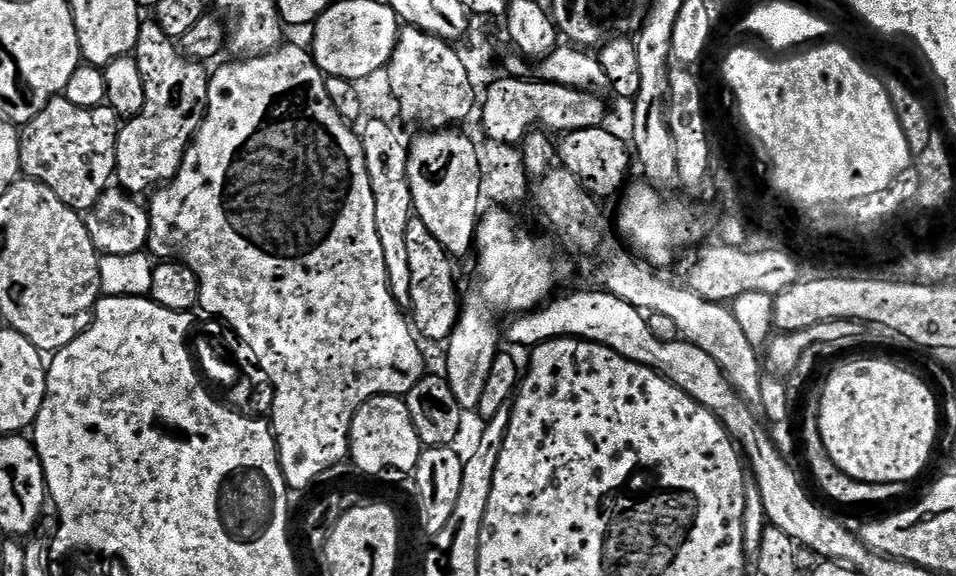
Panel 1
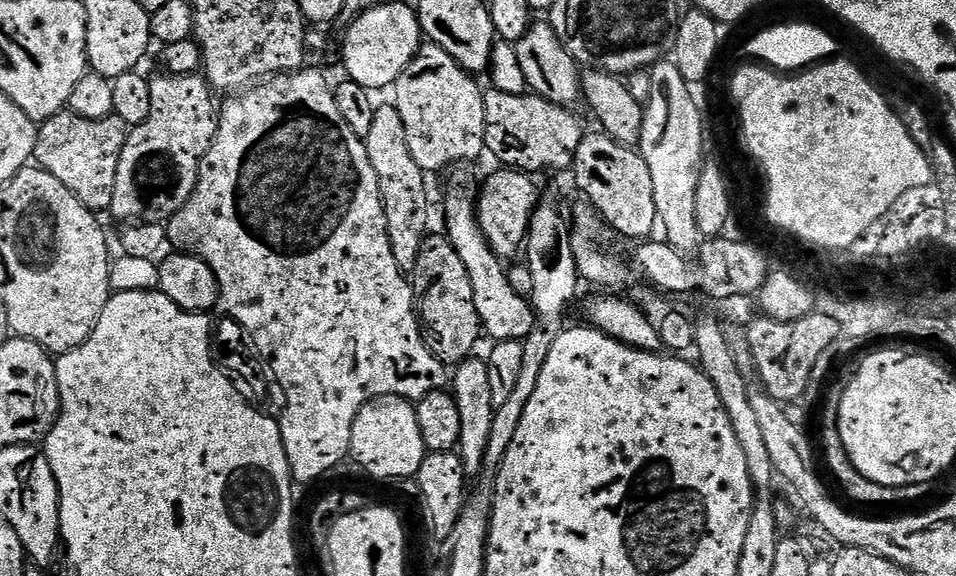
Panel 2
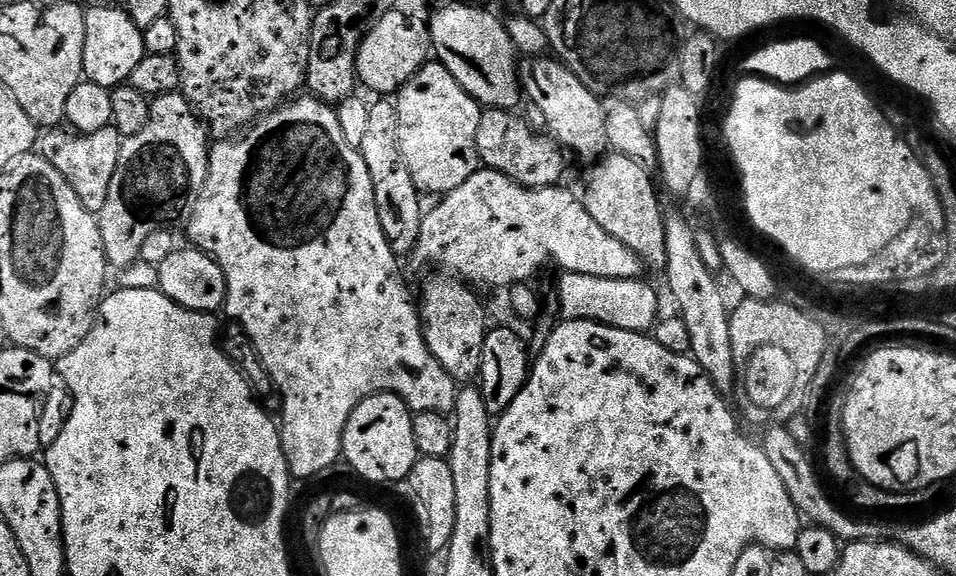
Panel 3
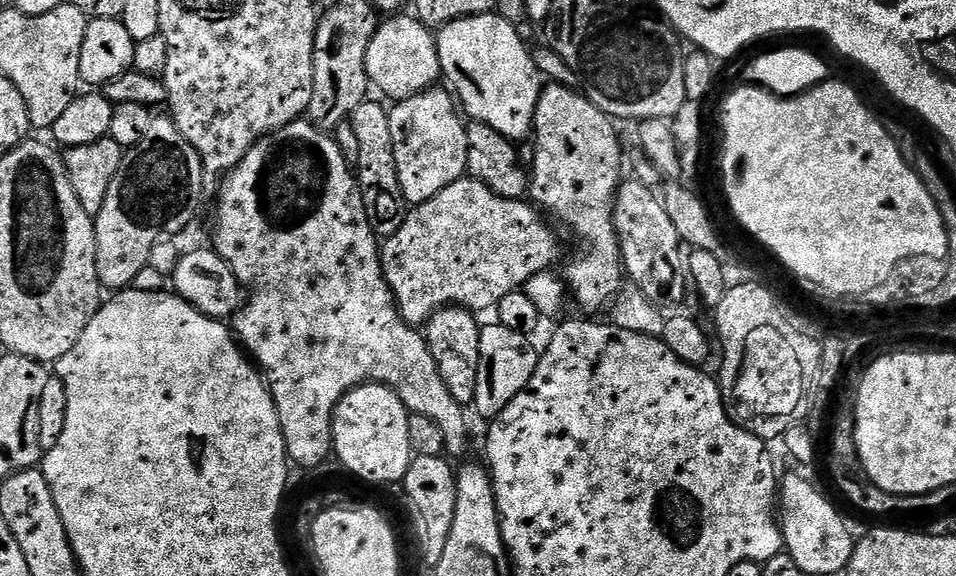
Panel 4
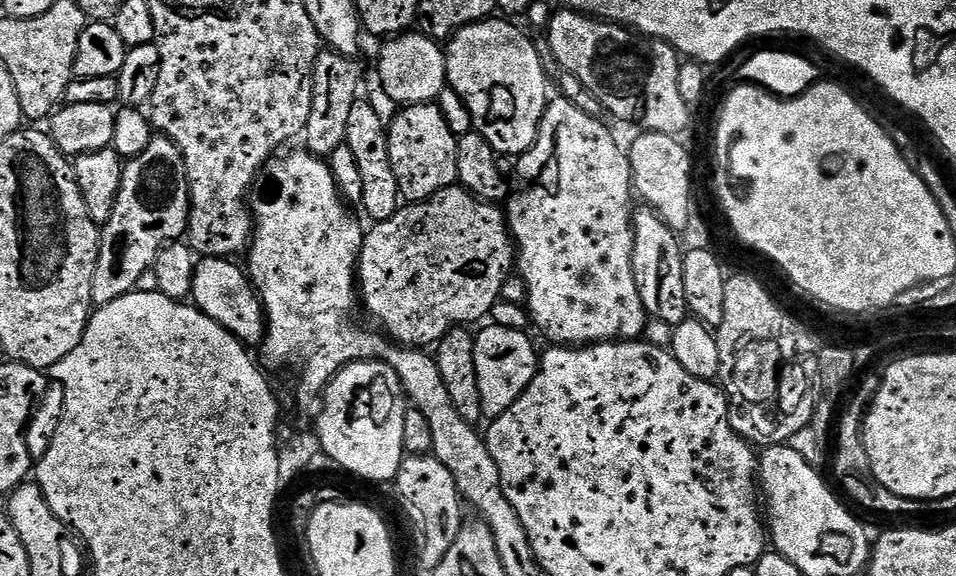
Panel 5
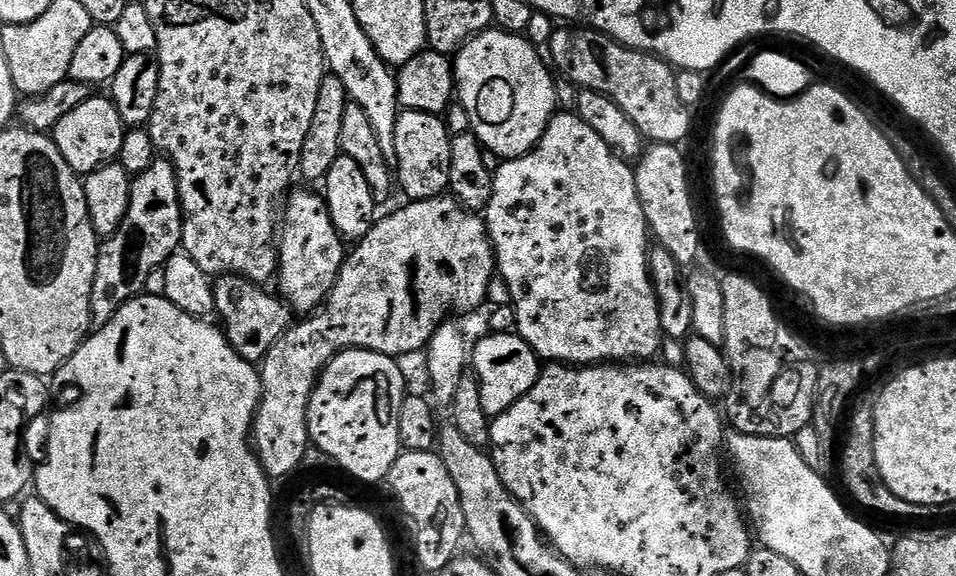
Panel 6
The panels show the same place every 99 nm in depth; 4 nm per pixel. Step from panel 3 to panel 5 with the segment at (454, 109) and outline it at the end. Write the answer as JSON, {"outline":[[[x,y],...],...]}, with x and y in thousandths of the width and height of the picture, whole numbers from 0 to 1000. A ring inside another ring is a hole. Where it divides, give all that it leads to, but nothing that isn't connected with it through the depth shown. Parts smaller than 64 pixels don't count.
{"outline":[[[459,179],[428,181],[405,217],[406,266],[412,302],[418,318],[418,339],[424,349],[448,347],[464,326],[472,326],[479,313],[478,231],[473,231]]]}

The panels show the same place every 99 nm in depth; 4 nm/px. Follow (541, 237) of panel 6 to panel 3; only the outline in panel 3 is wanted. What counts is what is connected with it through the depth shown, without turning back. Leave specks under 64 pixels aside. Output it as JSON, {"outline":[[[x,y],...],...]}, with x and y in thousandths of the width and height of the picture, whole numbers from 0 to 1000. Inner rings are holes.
{"outline":[[[582,104],[559,106],[556,111],[558,148],[552,163],[565,186],[565,194],[573,214],[572,227],[591,259],[604,257],[611,271],[628,274],[633,269],[637,255],[633,182],[628,182],[629,168],[619,160],[616,148],[597,116],[595,118]]]}

